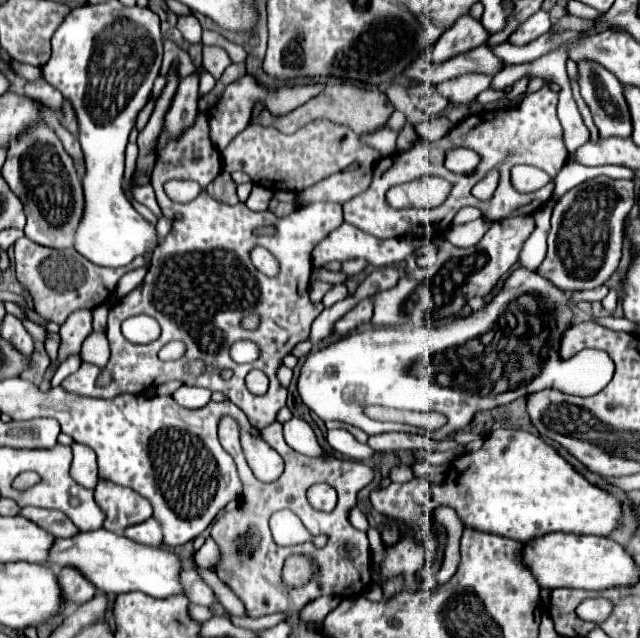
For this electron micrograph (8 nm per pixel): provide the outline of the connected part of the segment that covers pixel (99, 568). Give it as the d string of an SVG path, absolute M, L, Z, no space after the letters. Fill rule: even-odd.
M94 530L94 532L80 532L74 538L56 538L56 546L52 550L50 564L58 566L76 566L84 570L84 576L96 588L108 590L108 594L124 594L124 592L144 592L154 598L170 598L170 596L184 596L182 590L182 560L178 554L166 548L154 548L138 544L126 536L118 536L110 530Z

